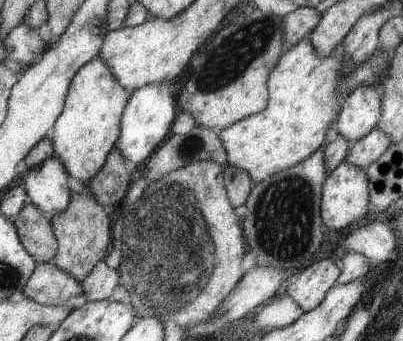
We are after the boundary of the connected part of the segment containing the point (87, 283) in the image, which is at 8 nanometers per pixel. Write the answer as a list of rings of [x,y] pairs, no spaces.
[[[101,261],[90,275],[81,281],[81,301],[109,300],[114,289],[118,287],[119,276],[118,270],[111,269],[105,261]]]

